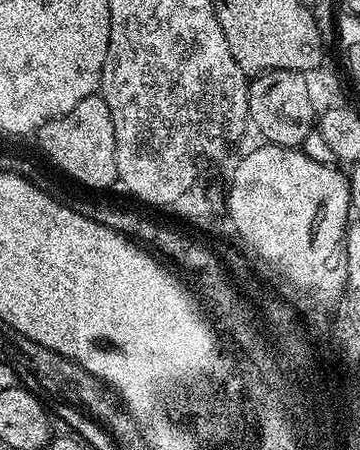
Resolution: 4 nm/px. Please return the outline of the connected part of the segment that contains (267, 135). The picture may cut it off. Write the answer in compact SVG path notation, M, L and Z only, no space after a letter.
M277 69L257 74L248 85L249 124L258 128L263 142L283 145L289 149L301 147L304 139L316 129L316 114L308 96L305 74Z

